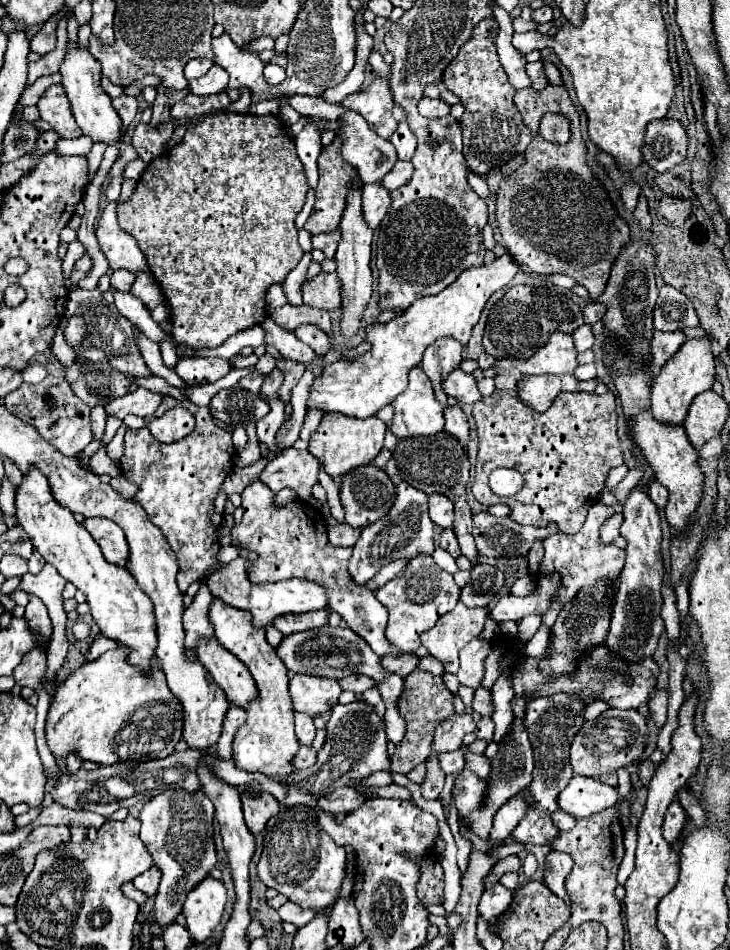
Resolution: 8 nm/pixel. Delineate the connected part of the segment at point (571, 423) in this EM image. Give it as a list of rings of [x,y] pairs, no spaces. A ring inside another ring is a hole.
[[[555,332],[547,340],[543,348],[539,348],[529,360],[513,360],[513,358],[501,358],[495,364],[495,392],[489,398],[483,398],[483,402],[473,406],[473,418],[477,422],[477,438],[479,438],[479,454],[477,454],[477,472],[473,482],[473,496],[483,506],[493,504],[507,504],[511,508],[511,520],[525,526],[547,526],[547,522],[557,522],[559,532],[573,534],[577,532],[587,516],[587,510],[591,504],[597,502],[607,472],[613,466],[623,464],[623,452],[621,452],[621,440],[617,436],[617,414],[615,414],[615,396],[613,392],[607,392],[603,396],[595,392],[561,392],[553,400],[547,412],[535,412],[531,406],[523,404],[519,398],[519,380],[525,374],[563,374],[573,373],[578,366],[578,352],[573,346],[571,334]],[[497,468],[513,468],[523,474],[525,484],[517,496],[511,496],[501,500],[491,488],[489,488],[489,474]]]

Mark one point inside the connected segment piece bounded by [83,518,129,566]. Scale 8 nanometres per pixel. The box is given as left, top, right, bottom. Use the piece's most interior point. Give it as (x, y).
(108, 535)

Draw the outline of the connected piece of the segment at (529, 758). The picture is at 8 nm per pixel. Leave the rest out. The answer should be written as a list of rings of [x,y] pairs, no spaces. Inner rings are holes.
[[[515,696],[513,698],[513,712],[515,712],[515,724],[513,724],[513,730],[509,732],[509,738],[505,738],[501,744],[499,744],[499,754],[491,760],[491,766],[493,766],[493,774],[491,774],[491,780],[489,780],[489,790],[487,790],[487,804],[485,808],[481,808],[479,812],[471,814],[471,816],[465,816],[463,820],[467,824],[475,824],[475,820],[493,820],[495,812],[509,800],[513,798],[517,792],[521,792],[525,786],[531,784],[533,780],[533,752],[531,752],[531,744],[529,744],[529,738],[525,734],[525,730],[521,728],[521,716],[523,716],[523,710],[525,710],[525,700]]]

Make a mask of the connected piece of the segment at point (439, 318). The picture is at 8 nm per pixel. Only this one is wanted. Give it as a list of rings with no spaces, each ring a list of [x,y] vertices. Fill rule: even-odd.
[[[509,254],[497,258],[493,264],[467,268],[437,296],[423,296],[415,300],[401,316],[393,318],[391,322],[375,322],[367,326],[363,340],[371,344],[371,350],[349,362],[327,364],[323,372],[315,376],[307,408],[317,408],[321,412],[339,410],[345,416],[361,420],[373,416],[379,408],[393,402],[395,396],[407,388],[407,372],[421,362],[421,356],[429,344],[443,336],[453,336],[461,344],[469,342],[471,330],[477,324],[485,302],[493,292],[507,286],[517,270],[519,266]]]

